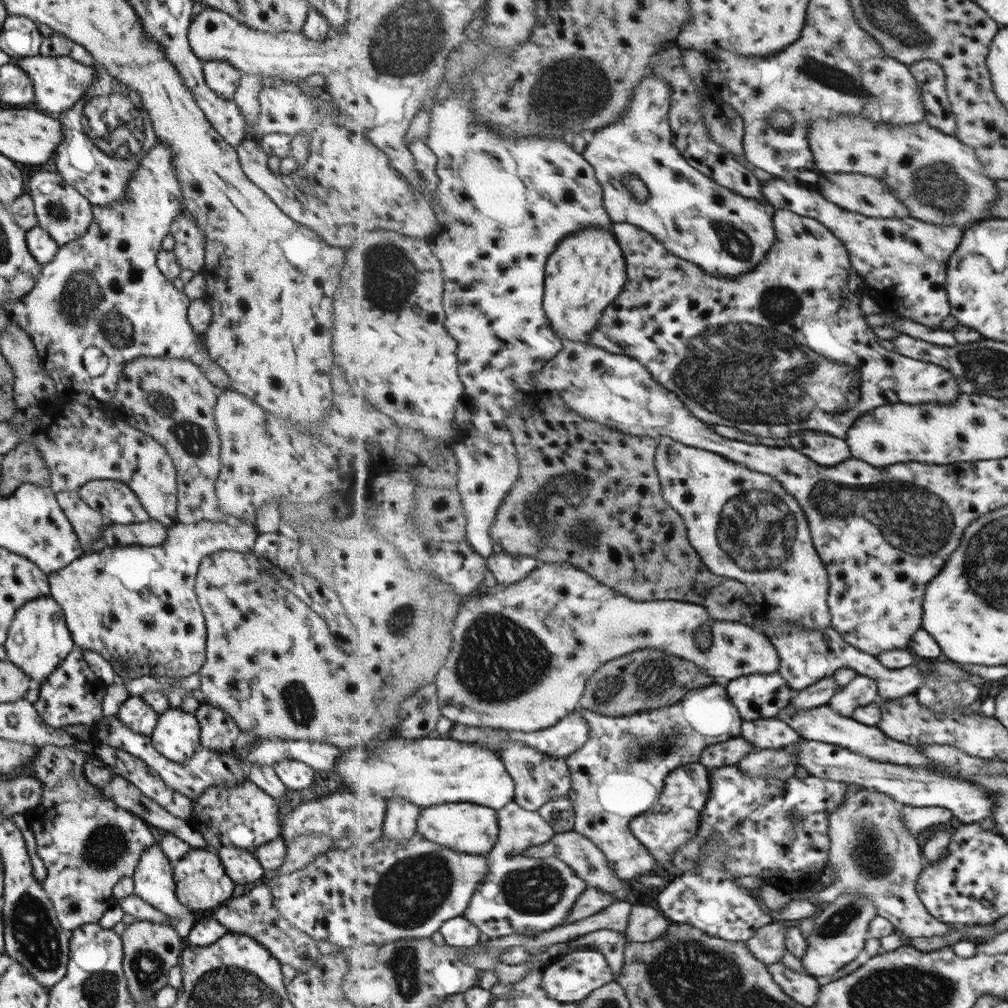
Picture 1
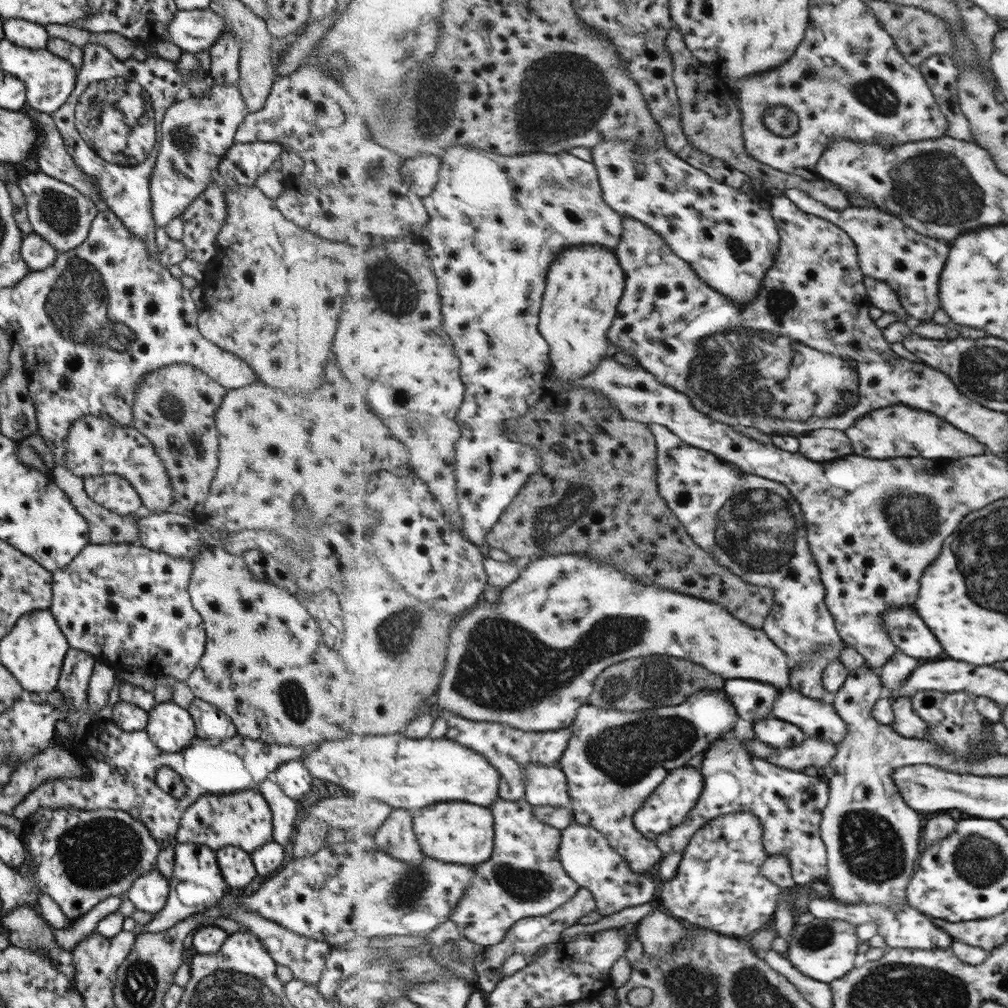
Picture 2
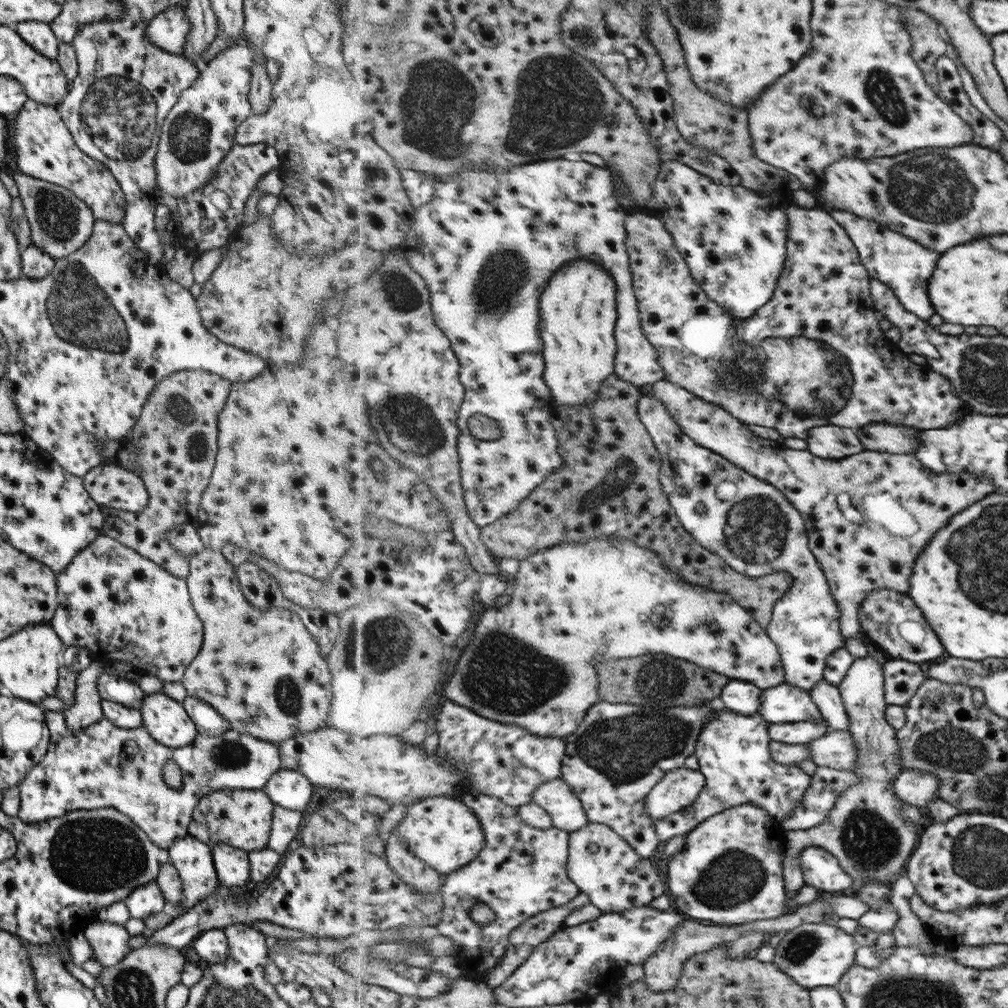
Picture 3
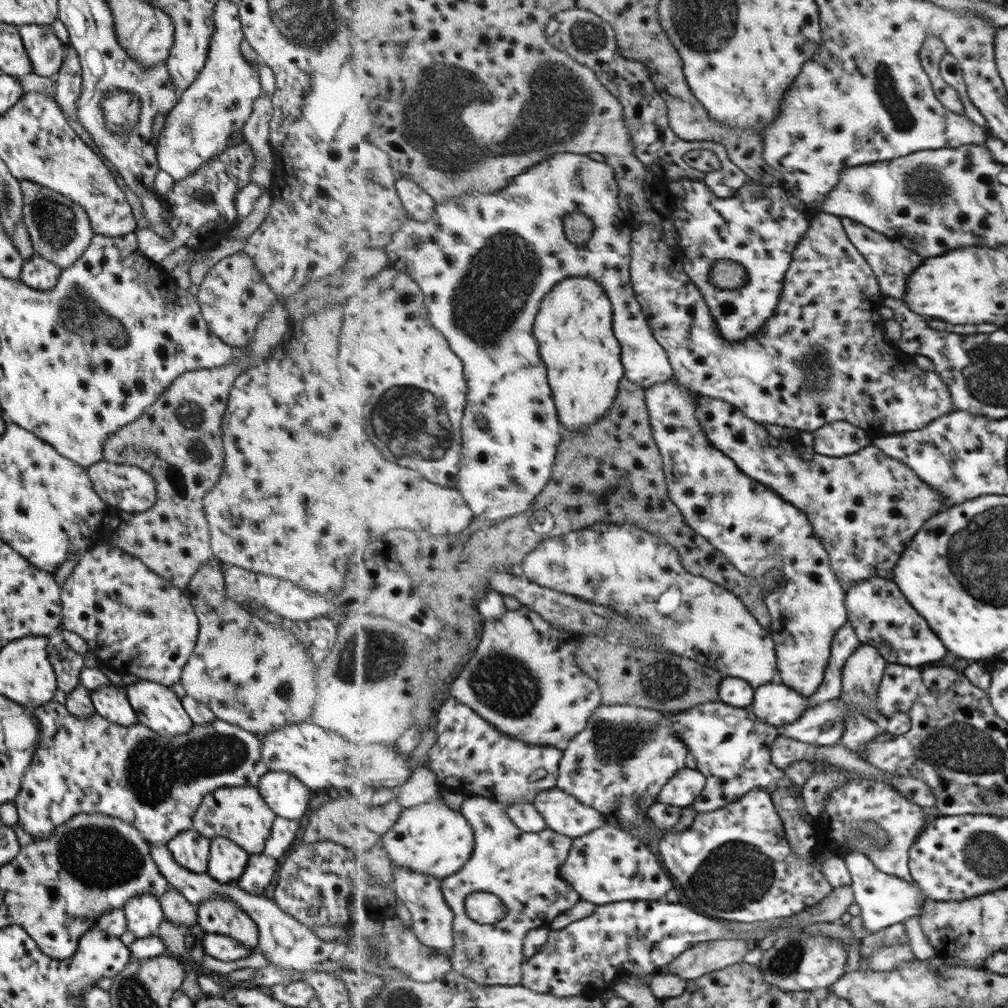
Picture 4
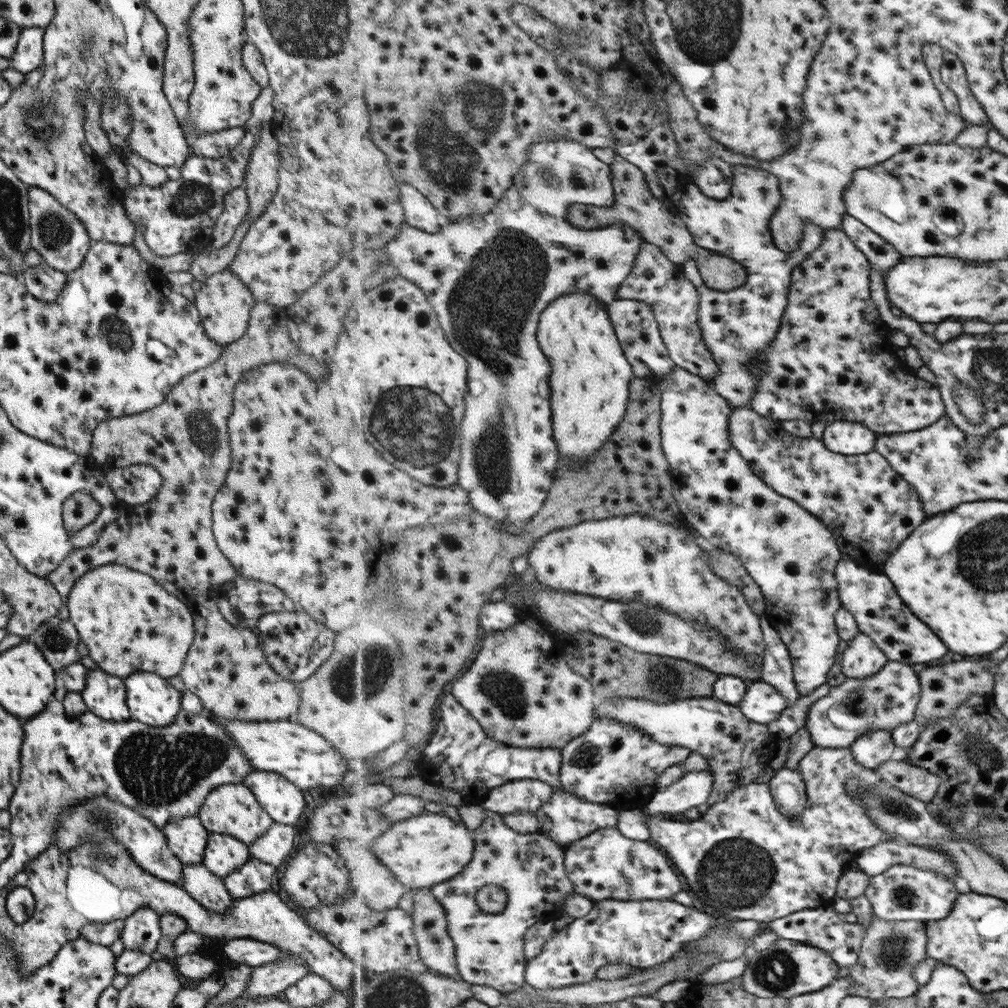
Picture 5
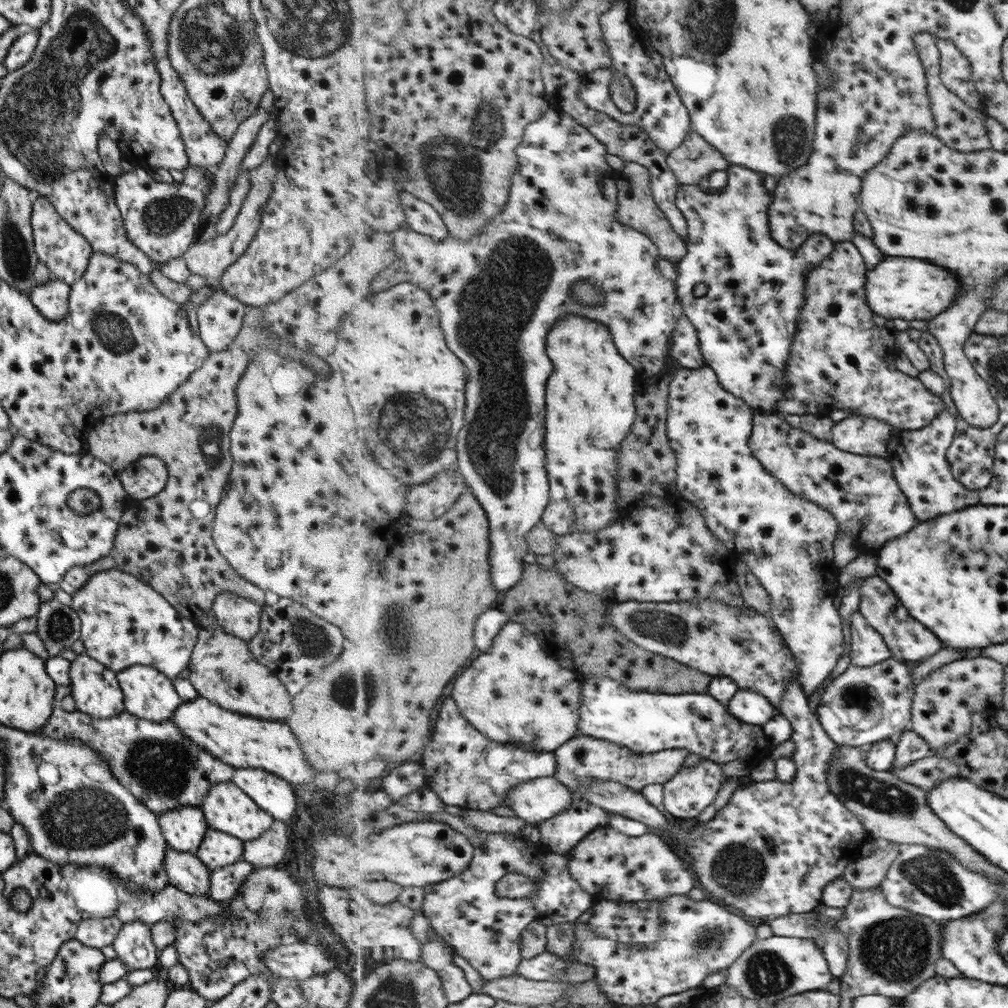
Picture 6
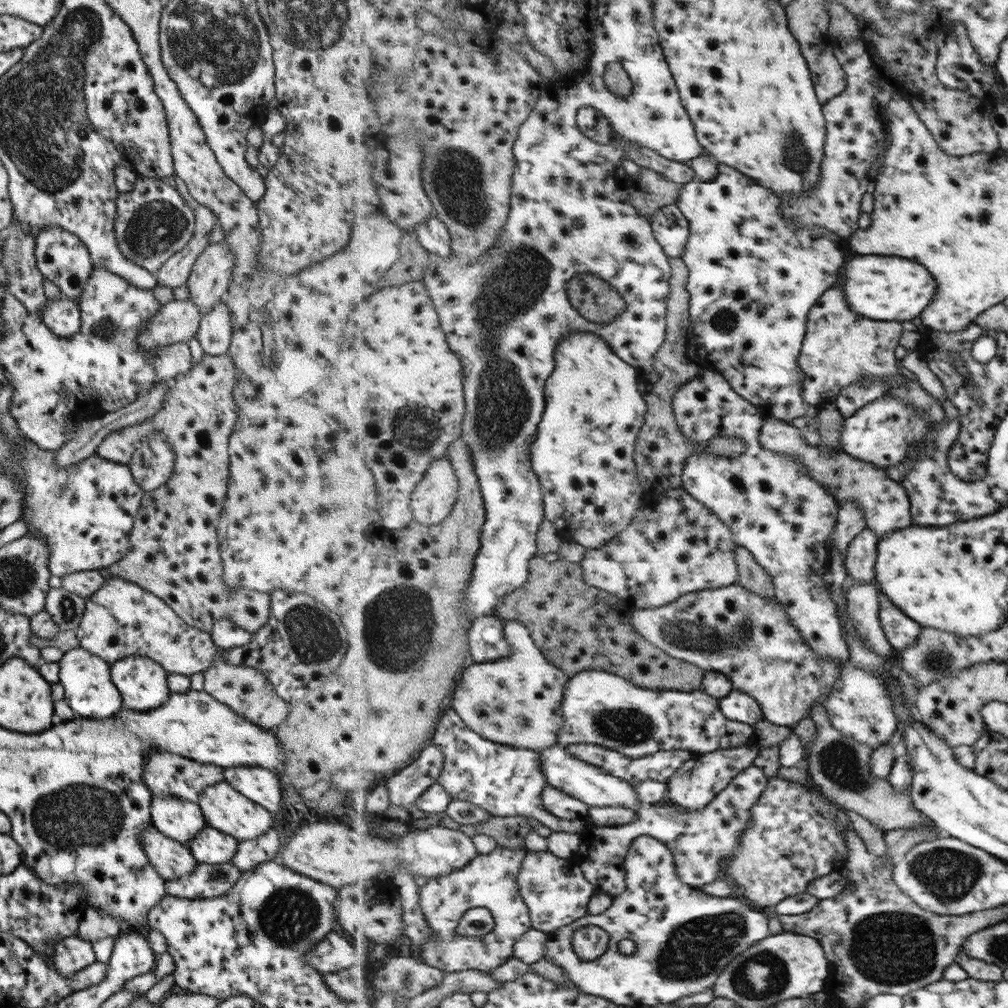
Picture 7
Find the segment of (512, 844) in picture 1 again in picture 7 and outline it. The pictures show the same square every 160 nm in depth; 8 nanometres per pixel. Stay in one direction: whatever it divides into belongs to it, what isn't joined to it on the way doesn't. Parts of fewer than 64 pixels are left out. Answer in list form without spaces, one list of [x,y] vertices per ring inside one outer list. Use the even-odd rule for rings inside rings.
[[[497,846],[488,854],[478,854],[467,866],[453,871],[447,876],[429,878],[420,889],[420,903],[427,922],[431,925],[433,937],[427,945],[419,946],[420,956],[427,964],[445,971],[447,974],[467,970],[493,973],[509,959],[514,958],[515,944],[532,929],[530,908],[521,896],[518,876],[526,859],[527,849],[508,849]],[[472,908],[489,908],[495,917],[495,930],[485,937],[467,937],[457,933],[459,923],[465,913]]]

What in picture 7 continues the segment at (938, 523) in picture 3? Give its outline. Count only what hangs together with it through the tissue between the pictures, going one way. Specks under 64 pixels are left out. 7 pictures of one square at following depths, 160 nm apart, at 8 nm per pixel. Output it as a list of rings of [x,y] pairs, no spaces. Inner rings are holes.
[[[765,417],[760,440],[763,449],[775,453],[791,454],[795,461],[807,467],[811,472],[811,477],[815,477],[815,480],[819,481],[831,496],[835,497],[840,506],[848,502],[856,502],[865,513],[867,527],[880,539],[892,532],[914,525],[912,504],[910,496],[907,495],[907,489],[899,481],[891,480],[886,468],[861,462],[847,452],[831,453],[831,450],[823,448],[823,445],[812,445],[795,425],[775,417]]]

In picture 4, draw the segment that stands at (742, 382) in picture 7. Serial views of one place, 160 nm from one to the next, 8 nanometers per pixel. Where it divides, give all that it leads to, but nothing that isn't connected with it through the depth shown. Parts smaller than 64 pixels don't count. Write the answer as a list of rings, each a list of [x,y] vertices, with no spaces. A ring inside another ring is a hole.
[[[680,175],[676,179],[676,184],[672,192],[673,198],[671,198],[670,201],[667,201],[673,204],[673,210],[670,210],[670,212],[674,217],[675,223],[677,225],[677,230],[679,231],[681,240],[679,248],[682,250],[684,256],[684,267],[686,268],[687,274],[691,277],[691,280],[699,287],[699,290],[706,298],[707,304],[709,305],[711,312],[716,318],[719,330],[722,332],[722,335],[727,340],[733,342],[733,344],[737,342],[743,342],[743,340],[755,334],[755,332],[763,327],[767,320],[770,319],[770,316],[775,314],[782,295],[782,290],[784,289],[787,273],[790,270],[790,264],[794,259],[795,248],[799,246],[799,242],[801,242],[800,240],[810,229],[810,220],[812,217],[814,217],[815,213],[812,206],[806,202],[803,202],[799,197],[796,197],[791,191],[787,190],[787,188],[783,190],[783,188],[779,188],[779,186],[775,186],[775,188],[773,188],[773,186],[763,186],[763,184],[759,184],[759,182],[752,180],[749,182],[738,190],[738,194],[735,195],[735,198],[721,198],[720,196],[717,196],[713,190],[711,190],[711,187],[705,186],[703,182]],[[723,258],[725,258],[725,260],[737,260],[739,264],[742,264],[745,267],[746,273],[748,274],[748,279],[744,285],[742,284],[739,288],[721,290],[721,288],[719,288],[712,281],[712,268],[714,268],[716,262],[718,262],[719,259]]]

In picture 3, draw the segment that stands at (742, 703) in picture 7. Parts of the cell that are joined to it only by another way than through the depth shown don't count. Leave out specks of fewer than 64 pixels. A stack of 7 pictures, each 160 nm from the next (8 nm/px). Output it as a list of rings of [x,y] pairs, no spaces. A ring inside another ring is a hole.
[[[787,682],[764,691],[759,714],[769,723],[827,722],[810,691]]]

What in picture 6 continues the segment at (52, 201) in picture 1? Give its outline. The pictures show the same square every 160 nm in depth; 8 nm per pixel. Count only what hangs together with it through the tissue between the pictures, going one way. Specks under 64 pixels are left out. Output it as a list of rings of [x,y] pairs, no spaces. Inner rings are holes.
[[[33,195],[30,212],[30,229],[34,253],[40,263],[43,263],[52,277],[63,281],[67,286],[75,282],[87,266],[92,248],[78,232],[75,232],[66,220],[53,208],[46,197]]]

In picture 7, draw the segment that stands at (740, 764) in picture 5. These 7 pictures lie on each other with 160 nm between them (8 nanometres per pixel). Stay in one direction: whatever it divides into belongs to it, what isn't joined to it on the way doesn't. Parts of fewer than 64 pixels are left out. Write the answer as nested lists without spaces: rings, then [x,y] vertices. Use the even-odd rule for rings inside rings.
[[[589,669],[570,678],[564,692],[564,727],[559,744],[598,744],[631,758],[659,751],[689,750],[696,755],[751,742],[755,728],[723,714],[721,700],[705,690],[677,692],[641,688],[618,674]]]

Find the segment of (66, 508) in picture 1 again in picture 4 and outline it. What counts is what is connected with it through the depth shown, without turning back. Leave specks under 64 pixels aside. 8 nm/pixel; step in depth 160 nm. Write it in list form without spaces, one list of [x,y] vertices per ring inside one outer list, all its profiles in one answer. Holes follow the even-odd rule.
[[[234,362],[225,366],[200,369],[192,373],[184,372],[176,376],[171,384],[147,406],[133,422],[124,424],[117,432],[108,436],[101,452],[101,461],[125,464],[147,472],[155,481],[156,502],[148,510],[139,513],[114,512],[114,521],[106,538],[117,548],[140,560],[145,567],[179,590],[186,589],[193,573],[203,563],[213,559],[209,548],[209,526],[203,513],[202,498],[219,480],[223,466],[223,446],[221,446],[221,417],[227,406],[231,383],[243,372]]]

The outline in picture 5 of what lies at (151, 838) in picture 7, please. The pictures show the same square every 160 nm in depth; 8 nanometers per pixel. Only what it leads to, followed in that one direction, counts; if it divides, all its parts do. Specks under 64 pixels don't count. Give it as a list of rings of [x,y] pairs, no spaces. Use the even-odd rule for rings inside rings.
[[[201,863],[183,864],[179,886],[205,910],[224,914],[234,901],[228,895],[223,881],[209,872]]]

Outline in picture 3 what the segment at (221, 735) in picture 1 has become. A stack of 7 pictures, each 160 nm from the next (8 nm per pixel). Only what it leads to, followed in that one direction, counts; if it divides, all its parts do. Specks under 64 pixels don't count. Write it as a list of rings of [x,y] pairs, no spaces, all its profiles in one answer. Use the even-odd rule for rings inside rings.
[[[186,696],[180,705],[192,720],[194,728],[197,730],[197,735],[219,736],[230,730],[228,720],[225,720],[206,702],[195,697]]]

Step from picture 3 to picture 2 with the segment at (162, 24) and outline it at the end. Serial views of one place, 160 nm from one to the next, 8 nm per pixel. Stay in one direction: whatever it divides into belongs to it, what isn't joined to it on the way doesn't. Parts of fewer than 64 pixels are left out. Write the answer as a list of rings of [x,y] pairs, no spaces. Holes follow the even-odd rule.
[[[212,7],[177,10],[167,28],[167,42],[191,53],[208,50],[227,29],[224,18]]]

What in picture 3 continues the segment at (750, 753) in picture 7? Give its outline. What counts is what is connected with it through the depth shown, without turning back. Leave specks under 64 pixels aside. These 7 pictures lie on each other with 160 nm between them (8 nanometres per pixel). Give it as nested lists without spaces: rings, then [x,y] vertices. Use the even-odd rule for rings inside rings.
[[[691,768],[669,771],[659,779],[646,800],[646,812],[655,820],[690,807],[706,787],[706,776]]]

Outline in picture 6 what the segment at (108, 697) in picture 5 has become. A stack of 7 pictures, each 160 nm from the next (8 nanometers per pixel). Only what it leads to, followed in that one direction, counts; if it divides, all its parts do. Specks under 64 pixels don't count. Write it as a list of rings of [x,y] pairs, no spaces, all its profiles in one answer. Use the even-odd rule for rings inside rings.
[[[84,653],[70,662],[70,694],[75,708],[94,719],[106,719],[124,711],[115,673]]]

